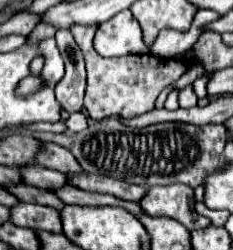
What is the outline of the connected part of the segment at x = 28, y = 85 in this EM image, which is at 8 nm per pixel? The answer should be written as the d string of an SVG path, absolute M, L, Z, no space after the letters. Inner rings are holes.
M30 75L30 77L22 79L22 85L18 85L18 95L28 97L30 93L38 93L38 89L42 89L42 81L38 81L38 77Z

